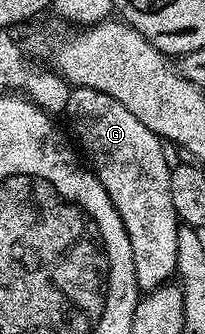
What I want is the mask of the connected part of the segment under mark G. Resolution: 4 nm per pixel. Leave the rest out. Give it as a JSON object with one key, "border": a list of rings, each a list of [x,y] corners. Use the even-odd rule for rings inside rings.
{"border":[[[74,87],[68,97],[68,105],[64,112],[70,118],[70,127],[74,130],[73,138],[82,142],[86,155],[90,158],[89,166],[94,175],[104,185],[112,205],[120,213],[124,229],[128,233],[128,241],[132,245],[134,272],[139,288],[143,292],[155,291],[167,282],[169,275],[177,272],[176,237],[180,220],[174,211],[170,196],[170,166],[164,161],[162,152],[163,140],[148,130],[137,117],[120,101],[116,101],[108,93],[98,91],[94,87]]]}

